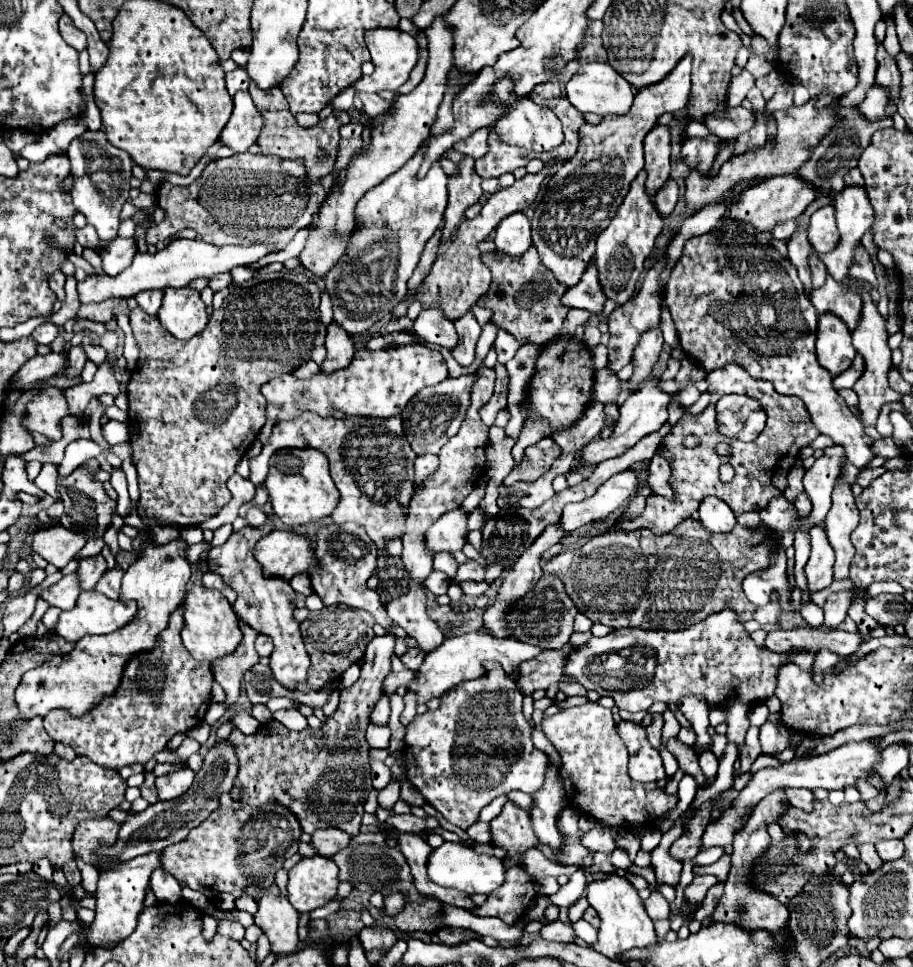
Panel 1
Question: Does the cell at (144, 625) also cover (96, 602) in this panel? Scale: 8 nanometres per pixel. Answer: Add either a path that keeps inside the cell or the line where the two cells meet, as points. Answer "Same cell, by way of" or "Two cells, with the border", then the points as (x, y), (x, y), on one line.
Two cells, with the border (76, 644), (87, 635), (110, 634), (124, 628), (124, 625), (135, 620), (138, 612), (136, 601), (119, 600)

